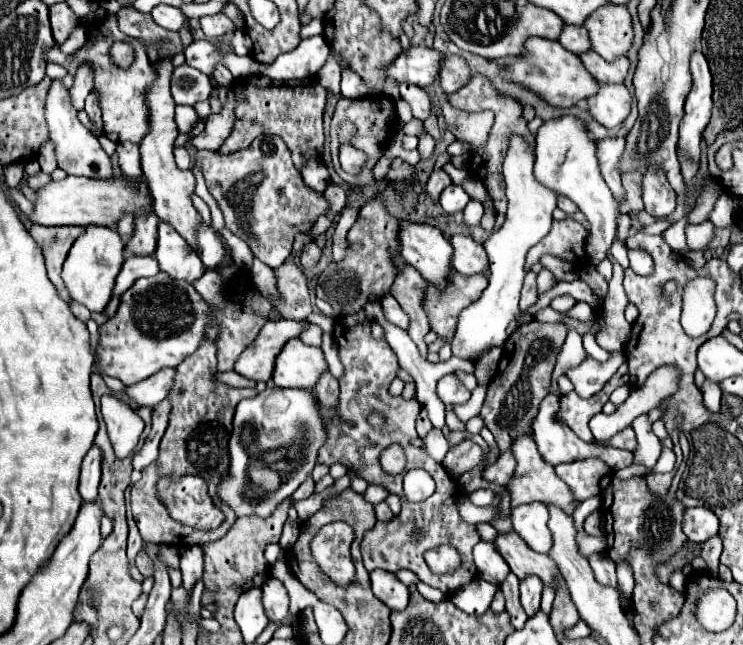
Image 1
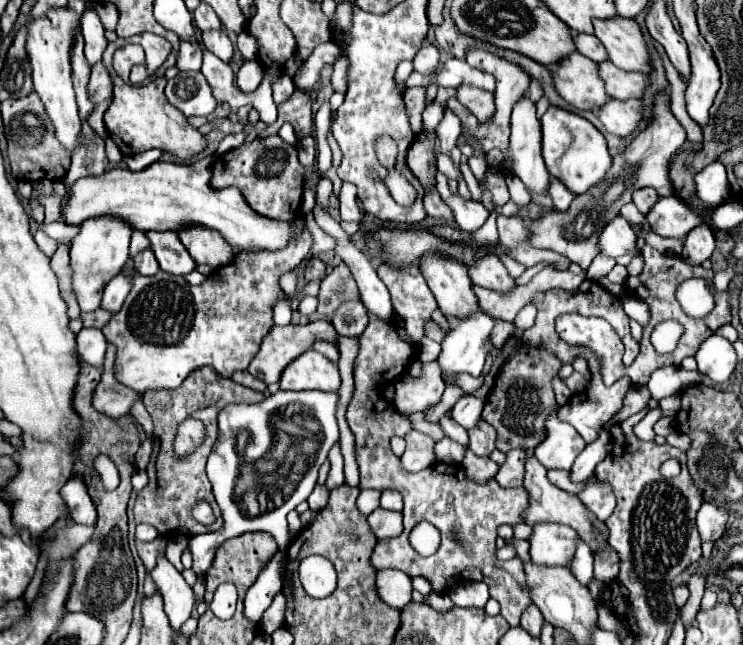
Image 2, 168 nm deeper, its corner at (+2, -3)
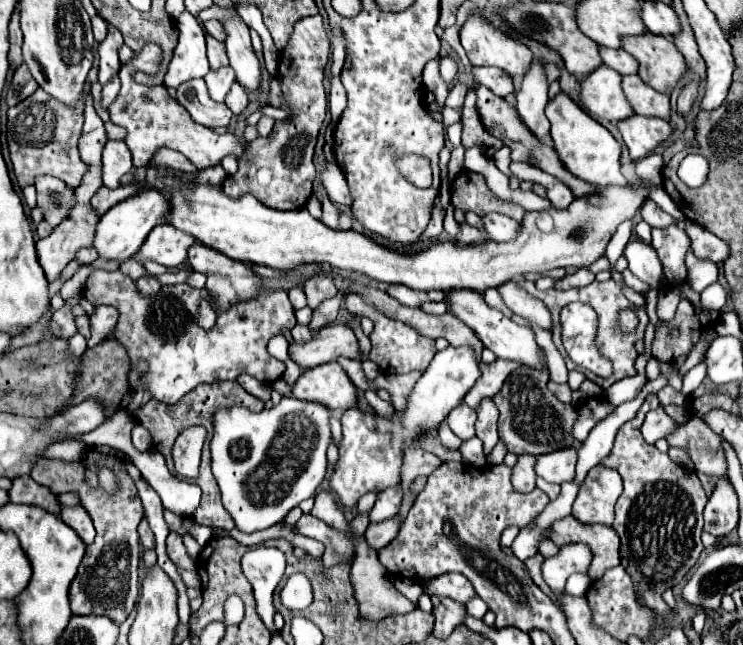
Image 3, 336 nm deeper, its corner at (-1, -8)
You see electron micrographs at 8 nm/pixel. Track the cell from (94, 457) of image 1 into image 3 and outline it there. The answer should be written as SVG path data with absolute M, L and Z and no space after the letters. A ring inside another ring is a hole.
M81 504L63 506L61 508L61 520L65 524L69 524L81 536L81 540L85 540L85 544L93 542L93 538L95 538L93 520L91 520L91 516L85 512L85 508Z

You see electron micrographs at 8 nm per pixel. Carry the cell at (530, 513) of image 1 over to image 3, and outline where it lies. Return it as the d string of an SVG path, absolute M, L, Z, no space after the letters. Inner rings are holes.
M563 544L559 552L551 558L545 558L541 570L543 578L553 592L561 592L565 582L575 572L587 572L591 562L591 552L587 544Z

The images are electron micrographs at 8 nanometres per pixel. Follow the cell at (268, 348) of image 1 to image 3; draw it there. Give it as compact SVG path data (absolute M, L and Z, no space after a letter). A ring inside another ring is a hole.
M333 324L317 330L313 340L297 344L295 340L289 342L289 358L303 370L315 368L325 362L337 360L337 356L359 356L359 344L351 328L345 324Z

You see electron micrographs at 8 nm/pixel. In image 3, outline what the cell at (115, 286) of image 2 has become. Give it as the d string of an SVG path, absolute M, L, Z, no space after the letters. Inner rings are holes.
M97 306L95 308L95 314L91 316L93 336L87 340L87 346L93 348L103 338L107 338L111 334L111 330L113 330L113 324L117 324L117 318L119 318L117 308L113 308L113 306Z

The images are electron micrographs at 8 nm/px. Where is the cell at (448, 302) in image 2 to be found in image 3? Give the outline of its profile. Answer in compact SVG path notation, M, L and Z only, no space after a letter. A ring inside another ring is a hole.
M467 290L449 292L447 294L447 306L449 306L449 312L453 316L457 316L461 322L465 322L477 334L477 338L483 342L483 346L489 348L491 352L495 352L497 358L517 360L517 362L521 362L523 366L529 366L529 368L543 368L545 366L545 360L539 356L539 346L535 342L533 332L525 326L515 324L511 318L503 316L499 310L487 306L481 294L467 292Z

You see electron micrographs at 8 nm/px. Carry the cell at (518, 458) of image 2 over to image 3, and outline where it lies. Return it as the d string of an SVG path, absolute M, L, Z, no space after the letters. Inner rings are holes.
M519 456L517 464L513 466L513 472L511 472L511 484L517 492L531 492L535 488L535 456Z

